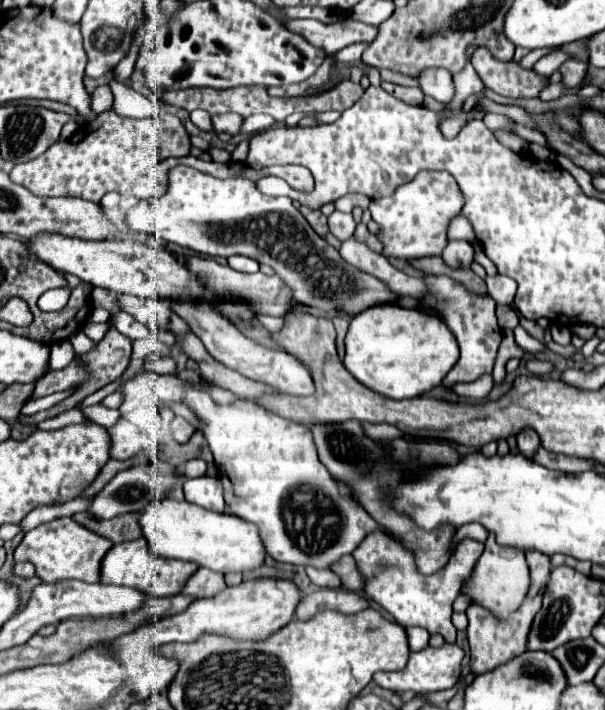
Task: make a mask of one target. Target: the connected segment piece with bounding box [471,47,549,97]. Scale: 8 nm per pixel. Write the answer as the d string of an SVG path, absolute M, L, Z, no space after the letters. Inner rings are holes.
M477 47L471 63L481 81L499 95L505 97L537 97L549 79L533 69L523 69L517 61L501 63L491 55L487 47Z

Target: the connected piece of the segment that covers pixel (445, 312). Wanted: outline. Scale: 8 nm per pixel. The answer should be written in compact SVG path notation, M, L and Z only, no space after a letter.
M425 275L425 281L429 287L429 293L423 299L423 303L441 313L441 319L455 333L457 343L461 347L461 357L455 363L455 367L447 373L447 377L443 379L443 385L453 387L455 383L471 383L471 381L479 379L483 373L491 373L495 357L497 357L497 349L499 349L499 343L503 337L501 327L497 325L493 299L489 295L483 295L483 297L473 295L449 277Z

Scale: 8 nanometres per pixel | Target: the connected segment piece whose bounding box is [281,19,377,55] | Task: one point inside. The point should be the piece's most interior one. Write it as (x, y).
(333, 37)

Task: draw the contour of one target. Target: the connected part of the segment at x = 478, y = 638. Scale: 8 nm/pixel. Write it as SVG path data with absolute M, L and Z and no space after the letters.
M537 595L537 599L525 599L523 605L515 613L509 615L509 619L499 621L499 619L493 619L489 615L489 611L485 611L483 607L469 605L467 637L469 637L469 649L471 649L471 673L479 675L479 673L491 671L491 669L499 667L501 663L505 663L507 659L513 659L521 653L525 653L527 651L527 635L529 635L533 619L535 619L535 613L539 609L541 609L541 595Z

